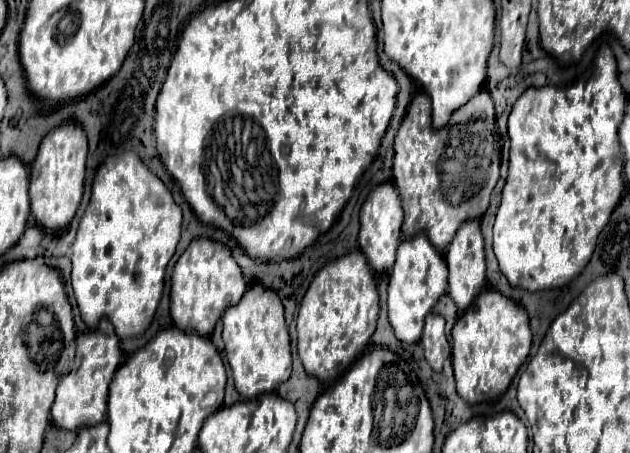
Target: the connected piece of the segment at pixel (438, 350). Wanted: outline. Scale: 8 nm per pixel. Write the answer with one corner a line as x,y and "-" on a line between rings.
430,313
426,317
422,345
424,345
424,357
432,365
432,369
442,371
444,361
450,357
450,343
444,333
444,317
442,315

